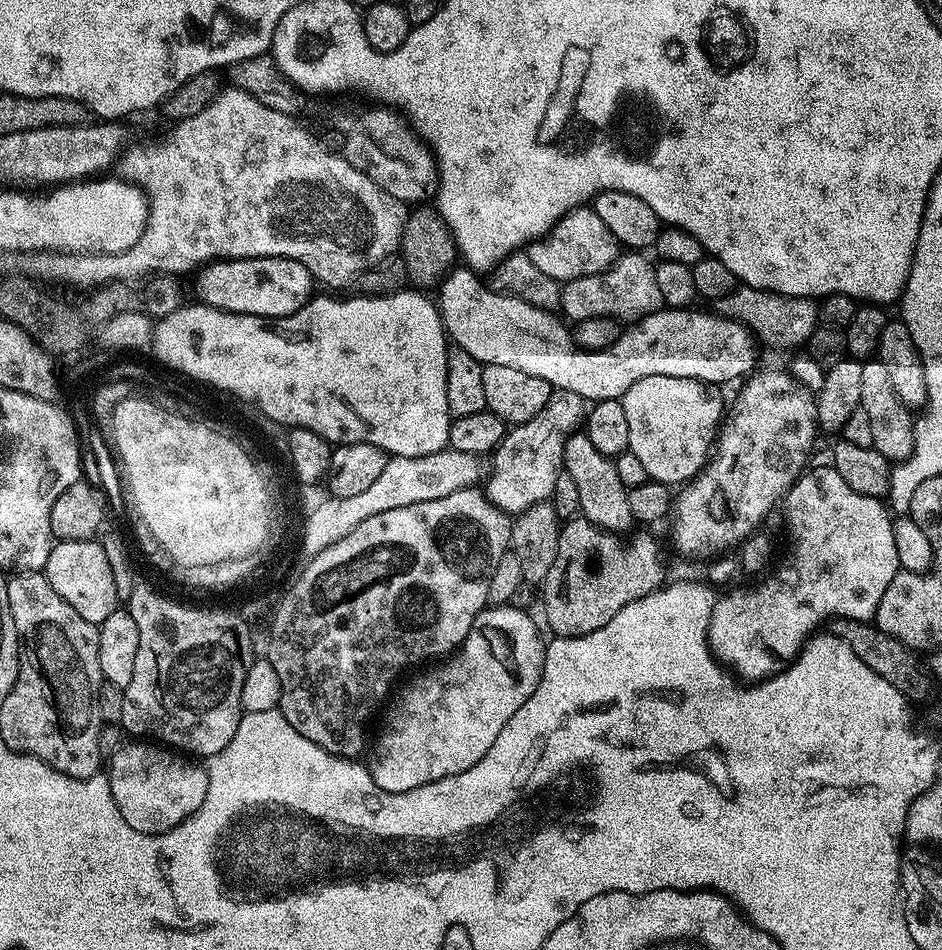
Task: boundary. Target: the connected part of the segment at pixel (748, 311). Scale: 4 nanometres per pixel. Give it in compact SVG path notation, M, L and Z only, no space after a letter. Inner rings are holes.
M737 286L729 296L718 301L718 312L729 320L737 320L752 332L761 345L769 344L772 348L807 345L812 332L818 327L818 304L815 299L806 296L783 296L761 288Z

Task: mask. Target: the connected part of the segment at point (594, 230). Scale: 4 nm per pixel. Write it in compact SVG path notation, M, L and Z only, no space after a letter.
M581 206L566 213L546 237L533 241L526 248L530 262L534 262L542 274L547 274L558 282L604 272L615 263L621 252L621 244L614 238L614 234L610 234L610 230L606 230L602 218L598 218L591 206Z

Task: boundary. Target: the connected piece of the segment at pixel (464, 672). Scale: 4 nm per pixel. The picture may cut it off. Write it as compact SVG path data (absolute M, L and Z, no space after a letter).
M516 606L484 607L474 618L474 622L470 626L470 634L466 634L464 643L460 645L455 655L432 666L437 666L437 668L430 669L425 676L420 676L417 680L410 681L400 693L398 693L399 691L395 693L395 696L397 695L396 701L392 705L390 705L391 703L387 705L387 708L389 708L388 713L384 716L384 725L381 726L380 733L376 736L376 741L373 744L371 741L370 751L367 753L367 756L369 755L368 760L366 759L367 770L379 788L387 792L405 792L406 790L414 790L418 786L426 786L438 778L446 778L447 776L462 774L466 770L470 770L470 766L477 764L492 749L494 742L502 734L506 722L510 722L510 718L514 718L514 713L520 709L522 702L526 702L526 698L530 698L534 694L542 674L546 644L543 639L540 641L540 632L536 629L535 622L522 609L512 607Z

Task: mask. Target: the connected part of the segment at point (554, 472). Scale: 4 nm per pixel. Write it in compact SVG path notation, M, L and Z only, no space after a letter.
M561 388L552 391L550 402L546 402L530 422L515 425L497 446L492 464L494 474L486 487L488 499L509 514L519 514L530 506L551 501L554 482L558 482L564 471L564 443L585 419L586 401L583 397Z

